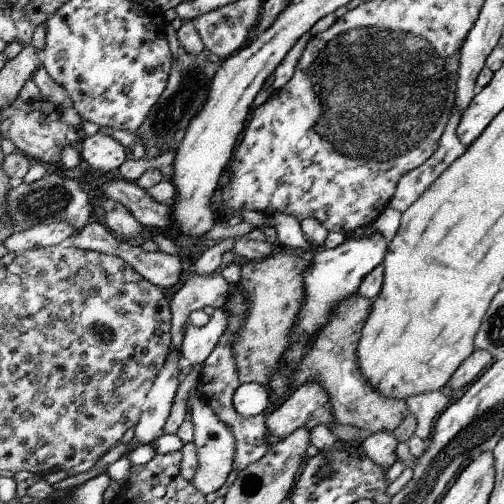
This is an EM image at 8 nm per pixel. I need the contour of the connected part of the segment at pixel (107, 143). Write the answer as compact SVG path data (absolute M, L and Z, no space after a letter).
M100 130L81 140L77 147L83 165L102 173L120 168L126 160L126 147L116 141L110 131Z

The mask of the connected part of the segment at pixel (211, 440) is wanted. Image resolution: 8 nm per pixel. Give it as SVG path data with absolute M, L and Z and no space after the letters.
M191 388L188 392L189 410L191 410L191 421L193 422L194 440L197 448L198 468L192 477L191 483L197 491L204 496L210 492L216 492L224 486L228 474L233 470L233 460L235 455L234 437L230 429L218 420L214 411L199 397L196 388Z

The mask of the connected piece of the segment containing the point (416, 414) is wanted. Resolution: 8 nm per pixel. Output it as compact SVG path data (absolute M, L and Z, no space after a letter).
M440 391L408 397L406 404L417 423L415 435L422 438L425 443L428 442L434 422L450 402L452 402L450 396L448 394L444 396Z

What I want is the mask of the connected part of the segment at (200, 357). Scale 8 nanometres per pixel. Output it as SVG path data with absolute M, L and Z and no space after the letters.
M216 308L208 324L201 327L188 320L180 351L192 366L201 365L203 360L210 356L226 329L228 315L224 308Z

